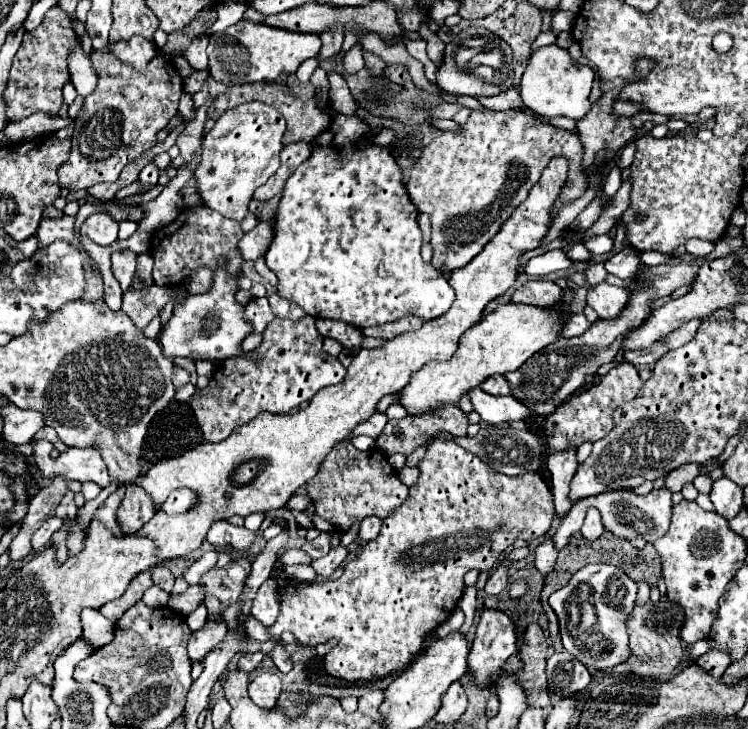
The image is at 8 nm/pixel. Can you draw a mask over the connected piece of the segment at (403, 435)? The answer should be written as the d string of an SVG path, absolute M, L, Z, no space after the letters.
M445 406L445 410L429 412L423 416L405 416L401 420L389 420L377 438L377 448L385 454L411 454L423 446L437 432L449 432L453 436L467 434L467 414L457 406Z

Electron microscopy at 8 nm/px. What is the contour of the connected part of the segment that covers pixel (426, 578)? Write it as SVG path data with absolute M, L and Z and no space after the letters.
M437 438L429 444L417 468L421 474L409 488L407 500L385 518L379 538L365 544L365 550L345 566L343 576L323 584L299 584L291 580L279 590L281 612L277 622L269 628L269 634L273 640L279 640L283 630L291 630L299 648L335 642L331 654L325 656L325 670L333 678L345 682L373 682L391 672L405 670L421 652L423 638L443 624L457 608L465 588L463 576L469 570L491 570L517 538L535 540L545 536L551 528L553 498L549 486L537 472L521 476L499 474L475 454L445 438Z

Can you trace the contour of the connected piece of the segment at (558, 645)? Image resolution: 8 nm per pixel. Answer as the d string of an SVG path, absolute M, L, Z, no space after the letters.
M575 532L575 534L571 536L569 544L559 552L559 558L557 558L555 570L543 578L541 604L543 604L545 616L547 616L547 620L549 620L549 634L551 634L551 644L553 644L553 648L555 648L555 652L561 652L561 650L563 650L563 645L559 632L558 618L551 606L547 604L547 598L549 598L555 590L563 588L563 586L571 580L571 574L575 574L577 570L581 570L581 566L585 566L587 562L603 562L603 564L609 564L609 560L613 560L613 564L615 564L615 566L619 566L619 568L621 568L621 566L641 566L641 564L643 564L643 566L649 566L649 568L653 570L653 578L651 578L653 582L661 576L661 562L659 562L659 554L657 554L657 550L653 548L653 544L647 544L645 548L641 548L641 550L639 550L639 548L631 546L631 544L629 544L629 540L619 538L619 536L611 534L611 532L603 534L603 536L601 536L599 540L595 540L595 542L589 542L589 540L585 540L585 538L581 536L581 532Z

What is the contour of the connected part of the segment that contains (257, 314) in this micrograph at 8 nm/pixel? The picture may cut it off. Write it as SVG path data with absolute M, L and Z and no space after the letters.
M255 298L245 306L245 314L247 318L253 322L255 332L263 332L267 328L267 324L275 318L275 314L269 308L267 298Z

